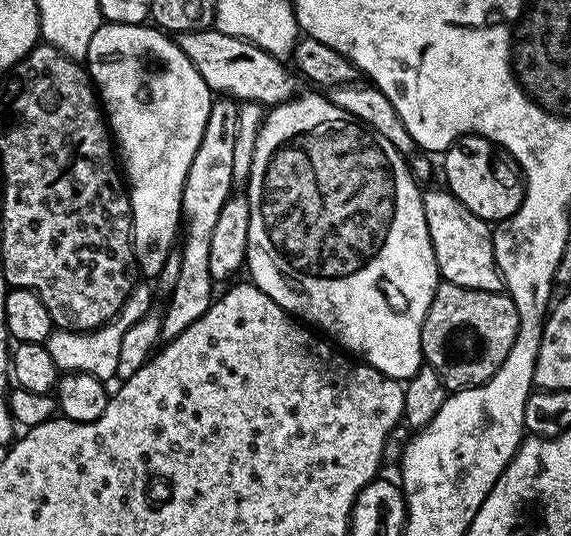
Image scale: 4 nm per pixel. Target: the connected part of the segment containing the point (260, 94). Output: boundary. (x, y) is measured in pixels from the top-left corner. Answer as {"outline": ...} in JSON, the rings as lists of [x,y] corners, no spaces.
{"outline":[[[211,26],[199,32],[177,33],[176,43],[180,50],[184,50],[188,62],[196,66],[200,78],[204,78],[211,93],[225,94],[238,102],[251,100],[259,106],[283,104],[295,95],[295,73],[289,67],[286,69],[281,59],[266,53],[250,40],[220,33]]]}

